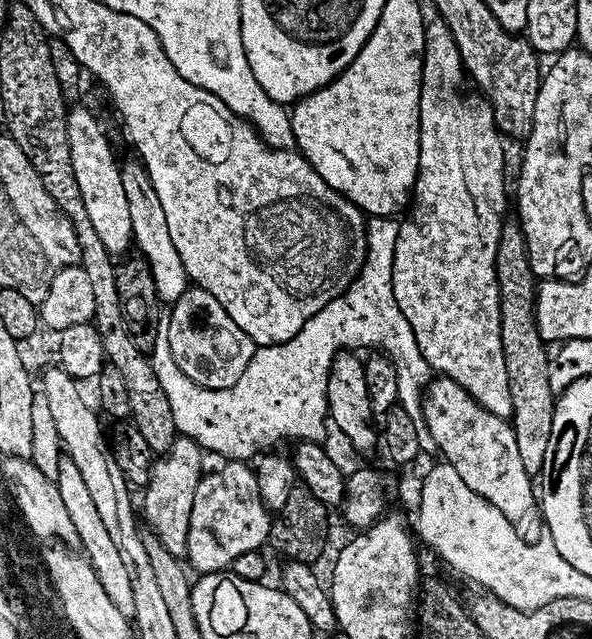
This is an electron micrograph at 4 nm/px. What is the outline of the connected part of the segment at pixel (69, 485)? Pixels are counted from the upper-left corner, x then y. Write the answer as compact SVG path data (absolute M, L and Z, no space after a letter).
M66 456L61 458L57 483L61 492L62 503L68 508L70 519L73 520L73 525L77 530L82 553L91 561L96 576L100 578L101 587L105 588L105 592L109 594L109 599L113 600L113 604L123 614L134 615L135 600L127 561L121 556L117 544L113 544L108 529L105 528L100 514L97 513L97 504L93 504L93 496L89 496L89 488L85 484L85 479L81 477L81 471L77 469L77 464L73 464L71 458Z

